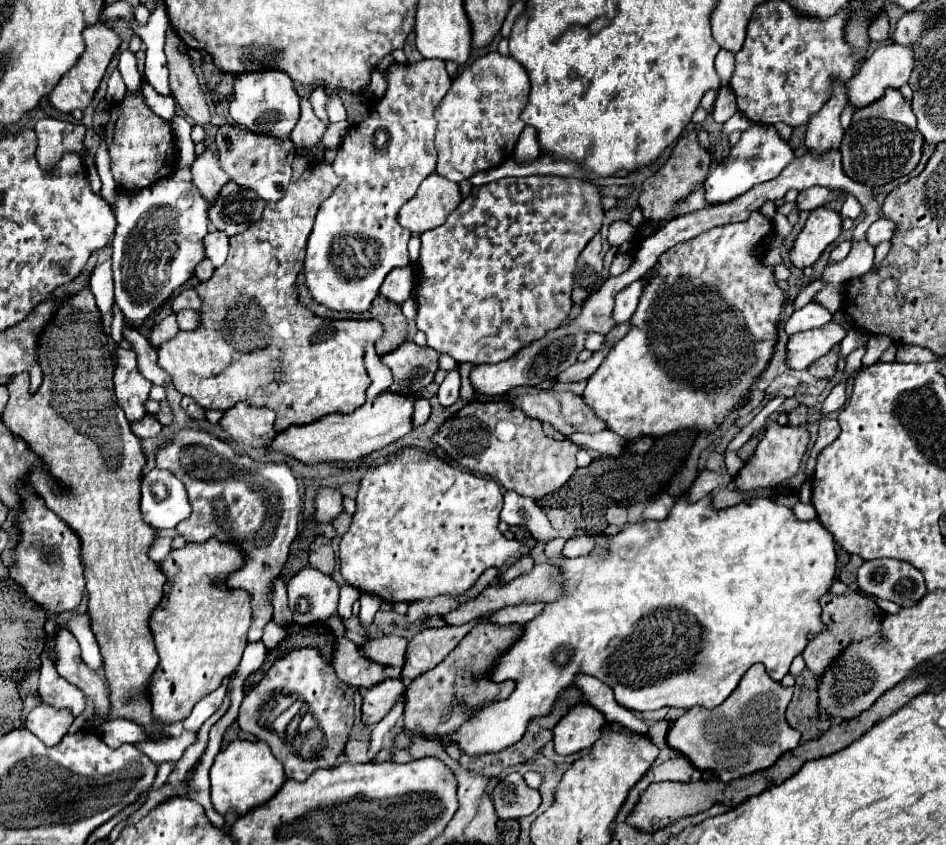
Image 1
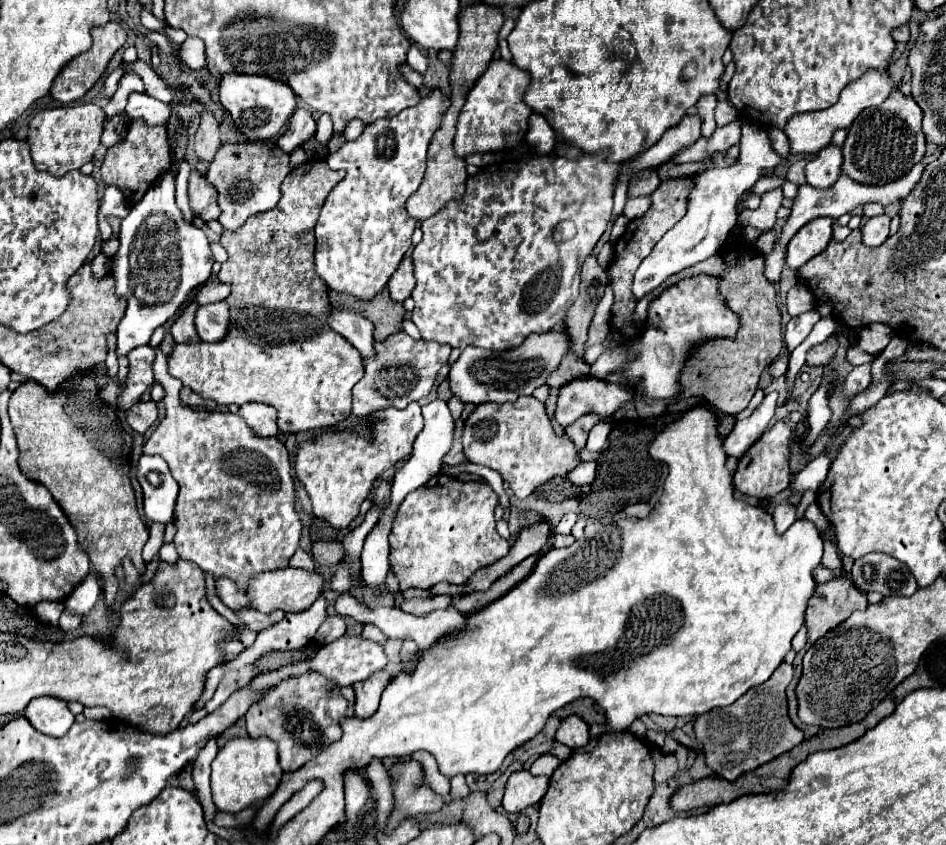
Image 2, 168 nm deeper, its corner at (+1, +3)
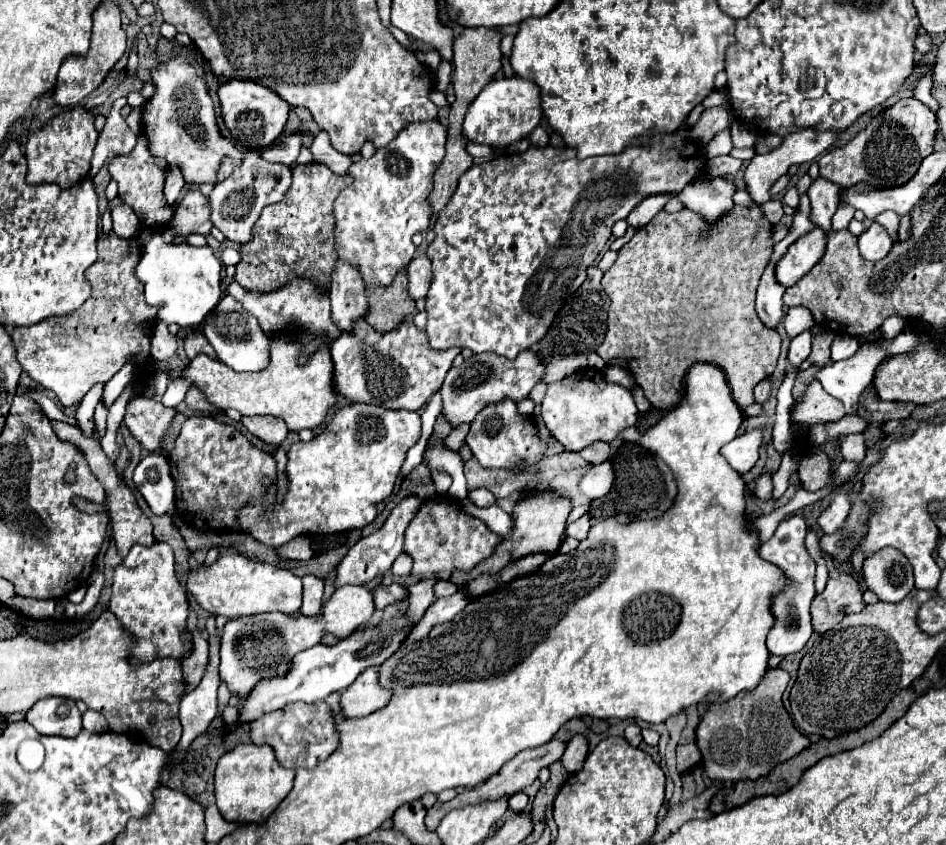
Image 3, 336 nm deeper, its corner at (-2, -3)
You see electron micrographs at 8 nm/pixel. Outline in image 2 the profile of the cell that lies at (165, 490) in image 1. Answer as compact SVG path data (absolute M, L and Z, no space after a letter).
M142 456L138 462L138 482L144 492L144 512L150 522L168 524L174 516L178 482L160 456Z

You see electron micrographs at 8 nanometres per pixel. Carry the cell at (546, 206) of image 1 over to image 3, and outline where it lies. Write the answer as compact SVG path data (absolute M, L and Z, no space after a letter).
M679 128L621 154L579 160L575 148L531 146L523 154L499 156L491 162L471 166L461 176L451 202L441 210L433 226L437 236L427 248L427 256L433 262L433 282L425 306L431 346L437 350L457 346L469 348L475 354L495 352L515 358L521 350L539 342L565 298L585 282L587 268L607 244L613 224L627 218L643 198L679 194L687 184L707 174L707 156L701 152L701 144L689 140L689 128Z

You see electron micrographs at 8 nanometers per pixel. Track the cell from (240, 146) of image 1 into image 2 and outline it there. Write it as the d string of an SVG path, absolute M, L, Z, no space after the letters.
M224 142L208 168L208 180L218 190L218 204L222 210L218 220L222 226L226 230L236 230L252 214L274 208L280 200L280 184L290 170L290 154L272 142Z

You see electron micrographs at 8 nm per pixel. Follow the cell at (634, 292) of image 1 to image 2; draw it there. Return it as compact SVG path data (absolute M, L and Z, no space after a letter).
M744 122L742 124L742 138L740 138L740 154L732 166L724 168L708 168L700 176L696 176L696 186L692 188L688 196L688 214L668 232L662 236L662 240L656 244L654 252L650 252L640 268L634 274L632 282L632 294L636 300L644 298L652 290L656 290L664 280L670 276L682 272L688 266L694 266L710 256L716 256L730 232L730 228L738 222L738 216L734 212L734 204L738 198L748 192L754 182L766 172L776 170L782 166L784 158L778 156L770 144L770 136L764 128L758 128L758 124Z

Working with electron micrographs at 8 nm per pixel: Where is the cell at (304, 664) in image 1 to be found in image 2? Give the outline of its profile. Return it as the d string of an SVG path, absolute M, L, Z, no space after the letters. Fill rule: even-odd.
M306 670L304 674L288 676L280 682L276 682L274 686L270 686L262 694L262 698L248 708L248 712L244 714L244 720L246 720L248 734L252 738L266 736L278 744L278 756L280 756L282 770L284 772L296 772L298 768L302 768L306 762L310 762L318 754L318 748L330 746L332 742L340 740L340 736L342 736L340 720L346 716L346 710L348 710L348 702L340 694L340 686L334 680L322 676L320 672ZM292 710L306 714L316 724L316 730L320 732L320 742L310 746L310 744L304 744L304 742L292 738L292 734L284 728Z

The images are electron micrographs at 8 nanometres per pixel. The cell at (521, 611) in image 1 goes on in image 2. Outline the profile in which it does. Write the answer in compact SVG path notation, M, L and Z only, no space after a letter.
M342 594L338 600L336 600L336 612L340 616L352 616L356 622L362 622L362 624L376 624L388 638L398 638L398 640L414 640L418 650L428 650L432 644L436 644L442 636L446 634L458 634L462 632L466 626L468 626L468 620L466 616L462 616L460 612L456 612L454 608L448 608L448 610L442 610L442 612L430 612L428 616L412 616L412 614L406 614L402 612L400 608L386 608L386 606L378 606L374 610L370 610L368 606L362 606L352 594Z

